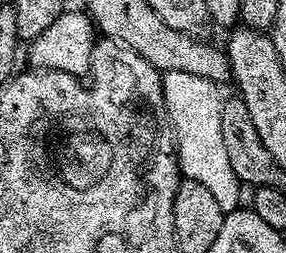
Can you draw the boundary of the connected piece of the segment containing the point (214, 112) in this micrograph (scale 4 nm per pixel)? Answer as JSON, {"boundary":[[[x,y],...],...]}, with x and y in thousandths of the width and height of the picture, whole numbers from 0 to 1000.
{"boundary":[[[591,281],[566,292],[566,443],[598,474],[612,522],[608,617],[626,640],[629,688],[657,715],[703,723],[759,787],[780,846],[839,822],[843,723],[801,644],[787,565],[773,549],[773,423],[783,387],[766,383],[769,340],[703,296],[661,296],[661,281]]]}

